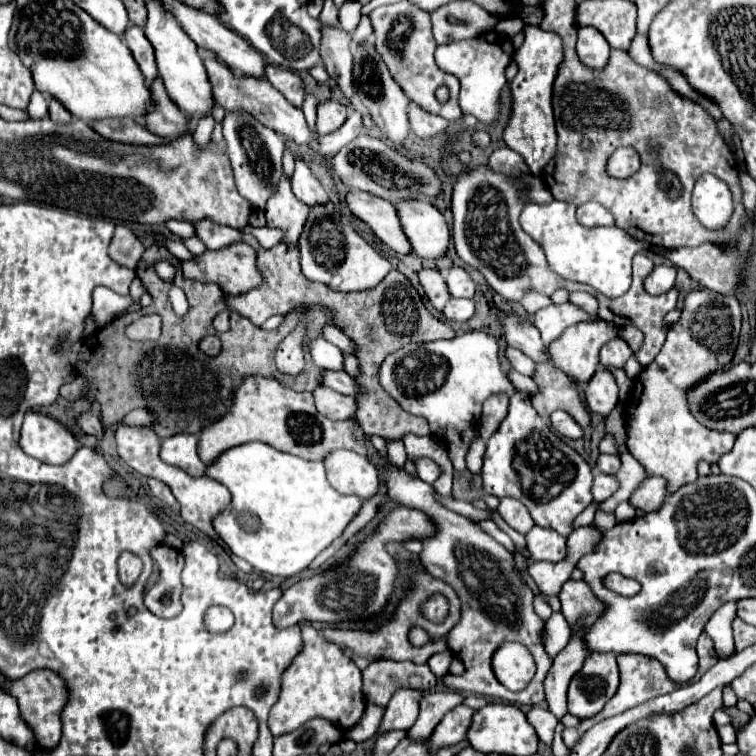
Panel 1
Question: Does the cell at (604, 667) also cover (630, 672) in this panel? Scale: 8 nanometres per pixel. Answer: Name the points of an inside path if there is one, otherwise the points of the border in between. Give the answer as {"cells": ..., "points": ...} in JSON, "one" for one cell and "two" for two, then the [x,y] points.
{"cells":"two","points":[[580,720],[597,715],[617,692],[620,685],[620,671],[616,660],[617,654]]}

